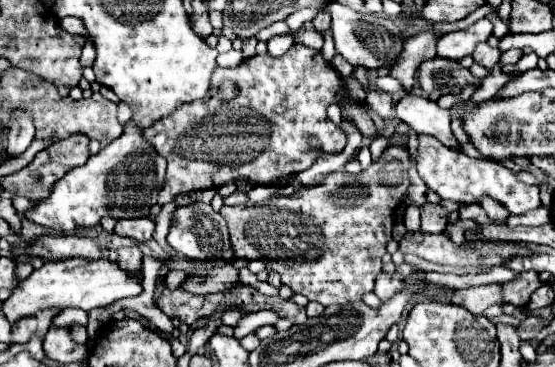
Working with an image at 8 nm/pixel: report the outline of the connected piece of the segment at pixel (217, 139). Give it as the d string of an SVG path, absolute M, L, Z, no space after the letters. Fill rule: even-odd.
M295 43L283 57L265 53L245 59L235 69L217 67L211 89L203 99L181 105L173 117L165 117L165 121L157 121L153 129L143 131L143 137L167 161L167 177L159 193L159 203L165 205L179 193L217 189L237 179L249 179L255 185L271 185L309 169L321 153L343 151L343 133L327 117L331 103L343 103L345 115L353 119L363 137L377 137L377 127L365 107L347 105L343 97L343 77L315 49ZM221 79L235 81L241 89L239 97L221 101L217 95ZM311 137L321 141L319 151L309 147Z

